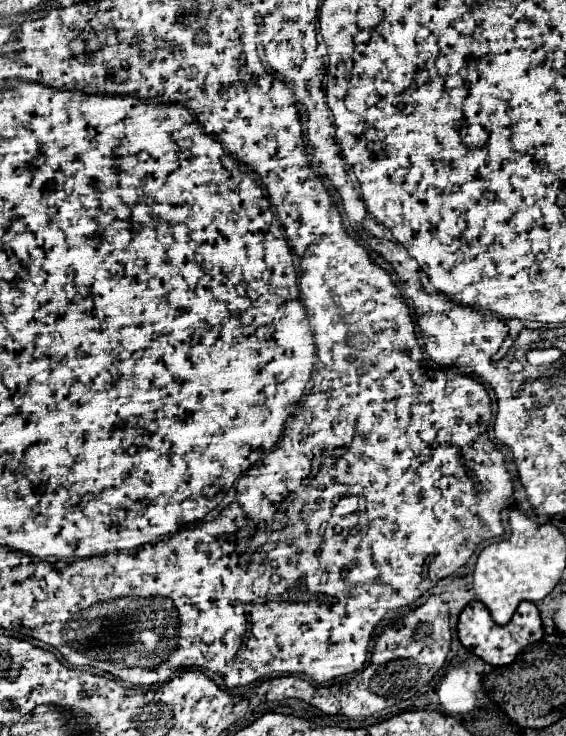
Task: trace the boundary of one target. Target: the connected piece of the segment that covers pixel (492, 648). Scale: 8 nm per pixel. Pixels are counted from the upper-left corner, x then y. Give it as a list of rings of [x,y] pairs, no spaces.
[[[472,601],[464,607],[464,611],[460,613],[458,619],[458,637],[462,641],[462,645],[472,651],[474,655],[478,655],[480,659],[484,659],[488,665],[494,667],[502,667],[508,665],[516,659],[516,655],[530,643],[536,643],[542,639],[542,621],[538,615],[538,609],[534,603],[530,601],[522,601],[514,613],[514,617],[506,623],[506,625],[498,625],[494,623],[490,611],[480,603],[480,601]]]

